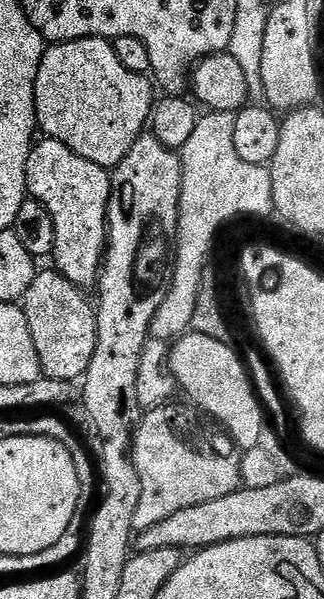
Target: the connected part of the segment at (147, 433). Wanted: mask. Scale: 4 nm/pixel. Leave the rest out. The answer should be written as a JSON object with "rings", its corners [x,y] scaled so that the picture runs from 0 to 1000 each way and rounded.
{"rings":[[[491,679],[457,681],[438,691],[410,730],[410,781],[435,805],[435,828],[410,865],[410,878],[426,888],[466,883],[466,876],[491,876],[491,870],[528,863],[528,856],[552,856],[552,850],[590,850],[590,843],[627,843],[627,836],[701,830],[747,811],[744,800],[682,800],[682,776],[651,781],[651,766],[620,763],[552,740],[552,733],[528,726],[509,701],[503,689],[491,689]]]}

